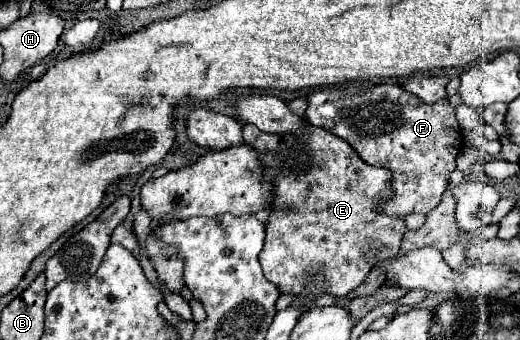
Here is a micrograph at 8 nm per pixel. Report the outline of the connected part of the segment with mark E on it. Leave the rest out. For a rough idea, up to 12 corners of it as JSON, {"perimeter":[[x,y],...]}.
{"perimeter":[[243,125],[273,185],[259,253],[299,295],[323,265],[345,297],[367,249],[399,251],[405,223],[379,211],[391,171],[307,125]]}

